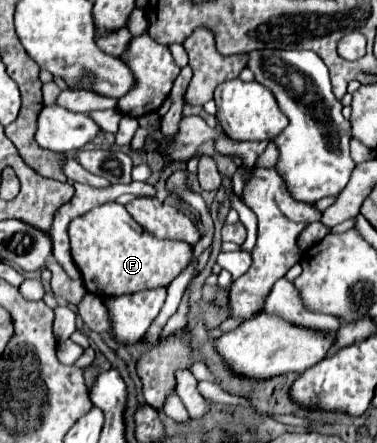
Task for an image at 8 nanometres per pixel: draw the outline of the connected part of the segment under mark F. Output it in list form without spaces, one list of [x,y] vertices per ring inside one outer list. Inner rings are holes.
[[[108,202],[72,220],[68,228],[72,258],[82,272],[84,286],[96,296],[124,296],[148,288],[168,286],[192,258],[192,246],[178,240],[158,240],[134,222],[118,202]]]

